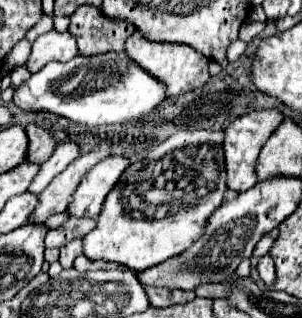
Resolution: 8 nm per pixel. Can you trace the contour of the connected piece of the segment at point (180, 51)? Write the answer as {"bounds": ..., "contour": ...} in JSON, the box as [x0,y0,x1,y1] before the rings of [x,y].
{"bounds":[124,32,210,98],"contour":[[[134,32],[124,46],[126,56],[140,66],[144,72],[148,72],[150,76],[154,76],[156,80],[160,80],[162,84],[166,84],[166,98],[170,96],[178,96],[178,94],[186,94],[194,88],[200,88],[208,82],[210,74],[208,74],[208,58],[202,58],[202,54],[198,54],[196,50],[190,50],[190,46],[182,44],[158,44],[158,42],[146,42],[142,38],[142,34]]]}

